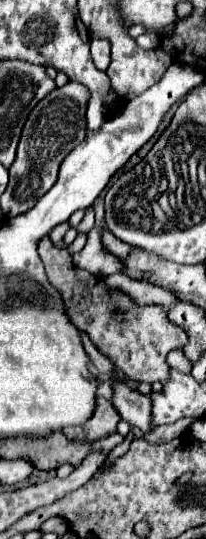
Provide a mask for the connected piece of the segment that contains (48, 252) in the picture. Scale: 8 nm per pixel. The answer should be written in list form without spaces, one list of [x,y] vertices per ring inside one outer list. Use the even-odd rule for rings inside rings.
[[[44,238],[40,240],[38,244],[38,254],[46,266],[46,276],[48,276],[48,282],[60,292],[62,300],[64,300],[64,308],[66,308],[66,314],[68,318],[82,330],[86,332],[92,342],[98,346],[98,350],[104,354],[104,356],[110,356],[116,364],[116,368],[120,372],[126,374],[126,378],[134,380],[134,382],[164,382],[170,374],[170,366],[166,364],[166,354],[174,348],[180,348],[186,344],[188,336],[182,328],[170,324],[170,320],[166,318],[166,310],[162,306],[136,306],[128,296],[120,294],[120,292],[108,292],[106,286],[104,286],[104,278],[98,280],[98,276],[86,272],[86,270],[80,270],[72,264],[72,258],[68,254],[66,248],[58,248],[50,242],[50,238]]]

